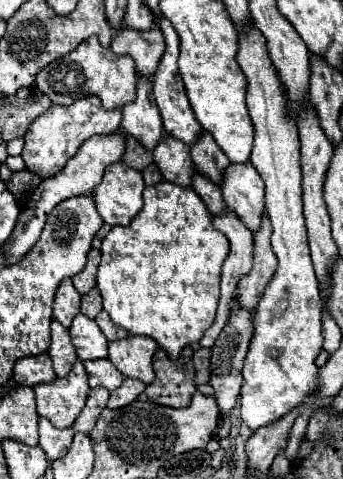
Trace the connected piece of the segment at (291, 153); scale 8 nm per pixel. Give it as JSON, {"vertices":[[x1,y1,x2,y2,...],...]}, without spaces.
{"vertices":[[256,27,250,29,248,35,240,35,236,59,248,81,246,103,256,129,250,161,266,185,266,213,274,227,272,249,278,257,278,271,266,287,264,297,260,299,260,305,252,317,256,329,242,369,242,421,248,429,256,431,258,427,270,425,292,413,316,393,320,379,315,360,322,351,320,315,324,303,318,291,318,279,314,275,302,215,298,127,288,117,288,99,284,87,280,85,280,79,272,67,262,33,258,33]]}

